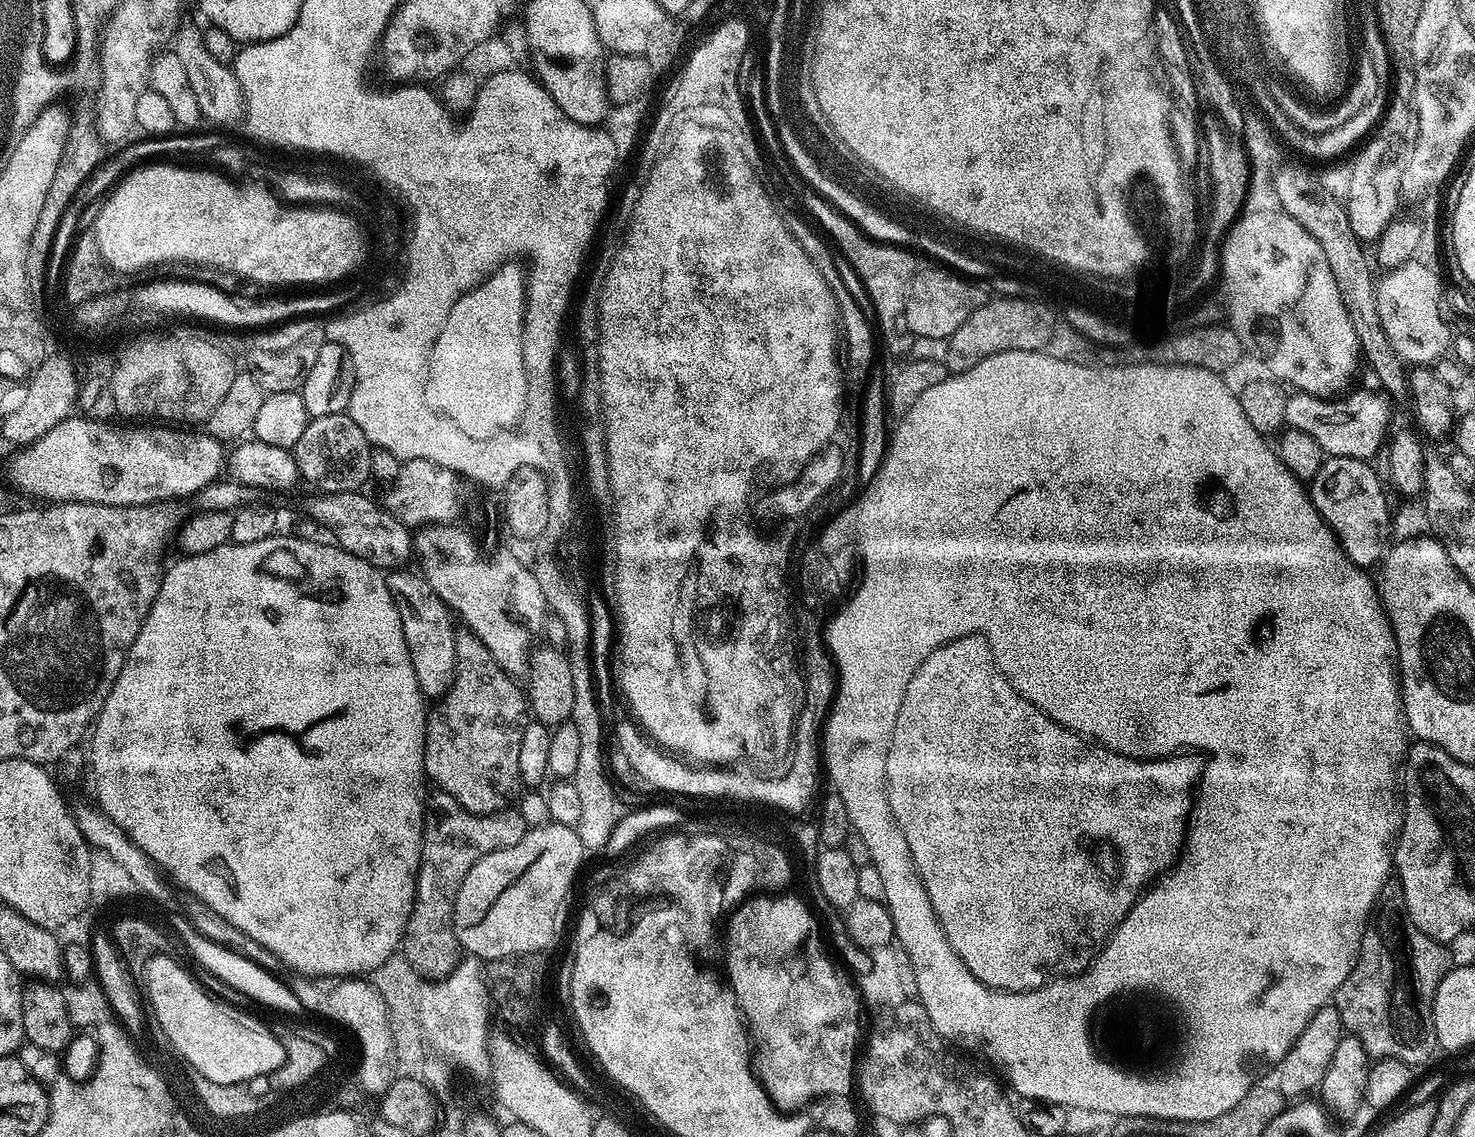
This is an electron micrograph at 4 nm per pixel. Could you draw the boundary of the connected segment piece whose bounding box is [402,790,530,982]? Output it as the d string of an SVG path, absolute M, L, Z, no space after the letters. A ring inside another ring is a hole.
M436 790L424 806L424 841L420 872L416 875L416 901L402 937L402 955L424 979L437 982L451 975L462 959L462 949L452 925L454 902L466 874L483 856L522 842L530 825L515 807L483 816L466 810L445 792Z

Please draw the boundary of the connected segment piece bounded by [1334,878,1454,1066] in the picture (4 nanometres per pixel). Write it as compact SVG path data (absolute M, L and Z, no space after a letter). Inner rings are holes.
M1388 879L1368 916L1356 965L1350 970L1346 982L1338 986L1334 997L1338 1014L1342 1014L1345 1033L1358 1038L1369 1057L1376 1060L1401 1060L1410 1066L1417 1066L1416 1064L1426 1063L1438 1052L1432 1007L1442 978L1454 964L1454 960L1448 957L1448 951L1440 941L1422 934L1422 930L1418 930L1414 922L1410 922L1408 912L1404 909L1404 891L1399 879Z

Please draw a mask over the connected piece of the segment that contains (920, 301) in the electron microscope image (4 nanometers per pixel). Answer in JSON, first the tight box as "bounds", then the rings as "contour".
{"bounds":[906,268,987,341],"contour":[[[932,268],[929,272],[921,271],[912,281],[912,288],[906,298],[906,322],[910,326],[913,337],[924,340],[947,341],[948,337],[970,318],[976,310],[987,301],[987,294],[981,289],[973,288],[973,283],[963,275],[952,270]]]}

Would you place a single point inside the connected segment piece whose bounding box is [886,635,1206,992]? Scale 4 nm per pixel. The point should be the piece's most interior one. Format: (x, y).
(1000, 805)

